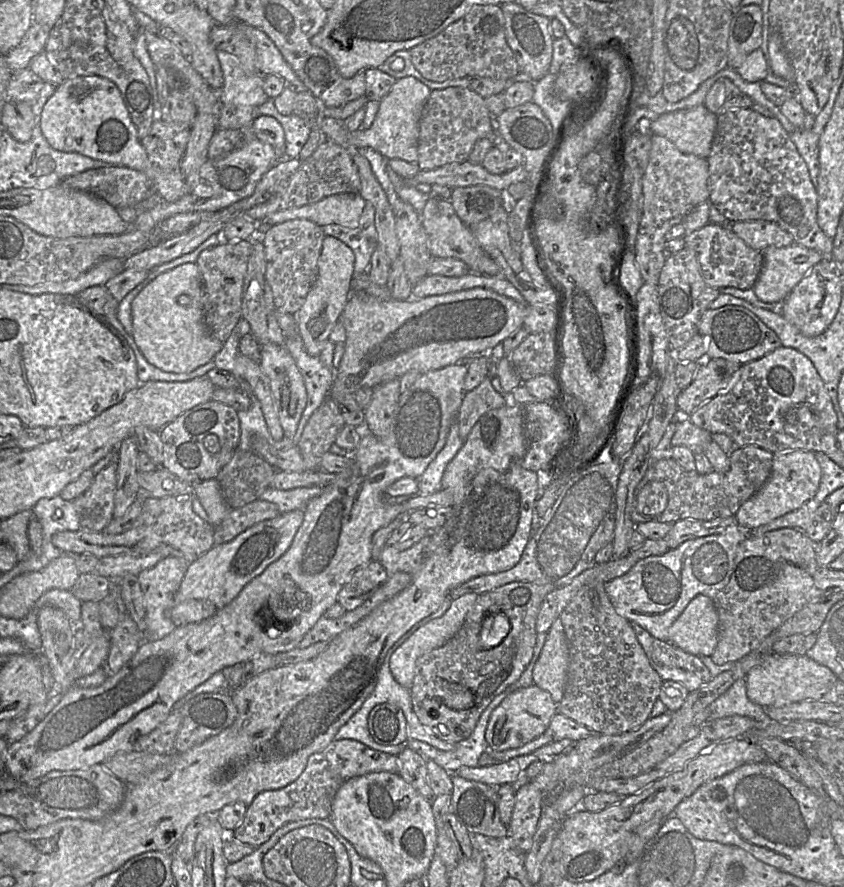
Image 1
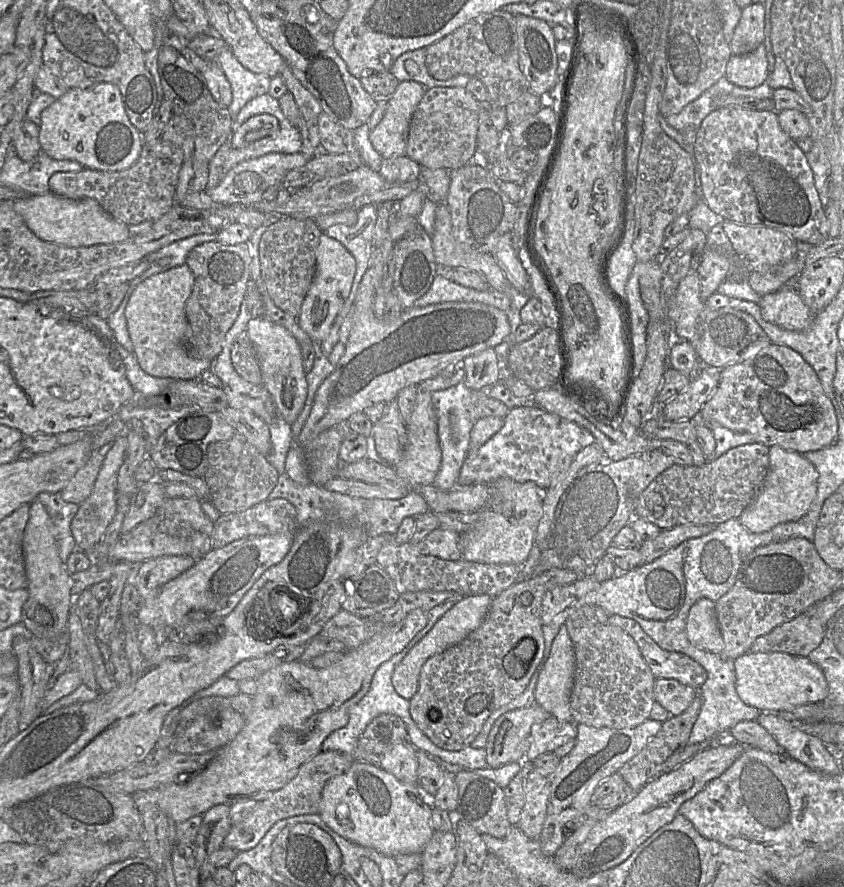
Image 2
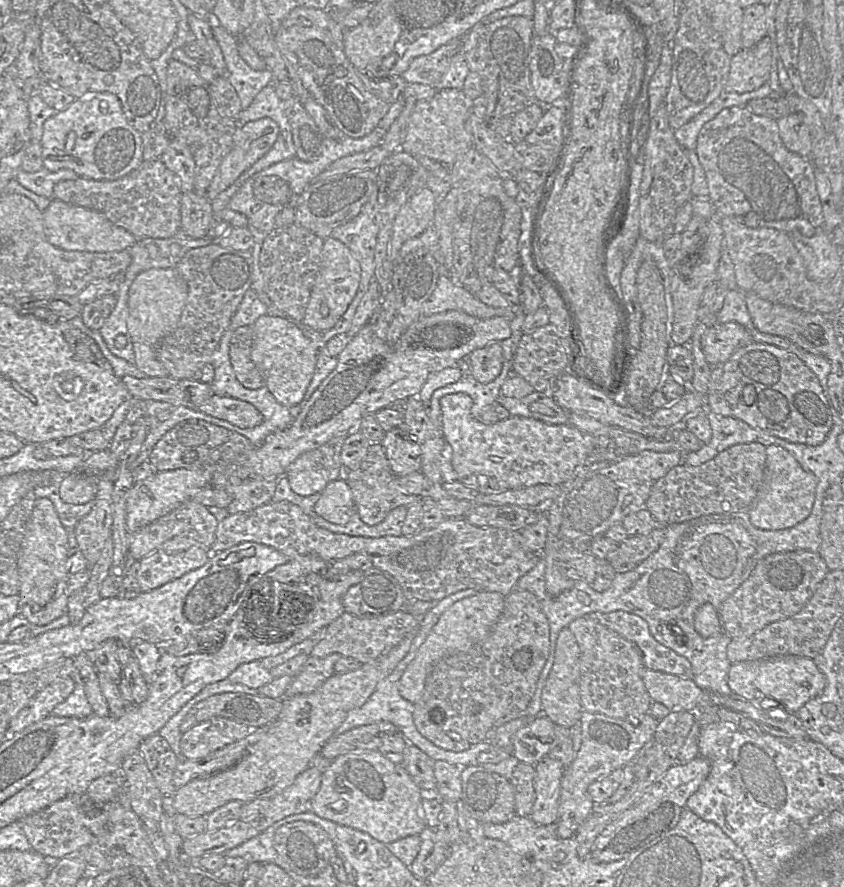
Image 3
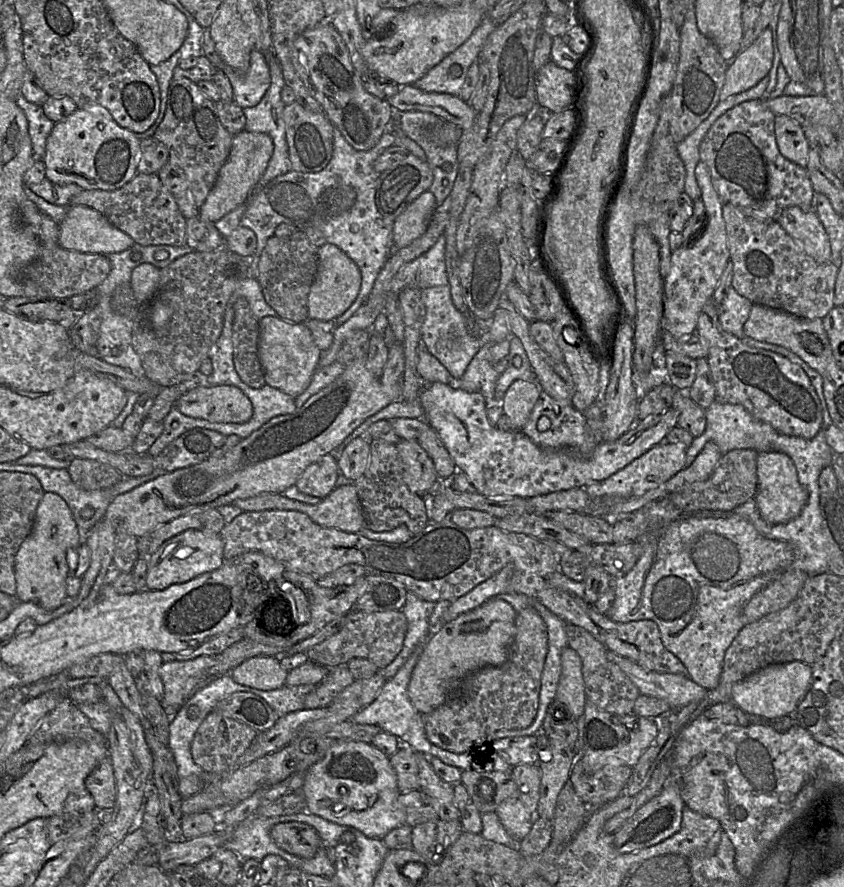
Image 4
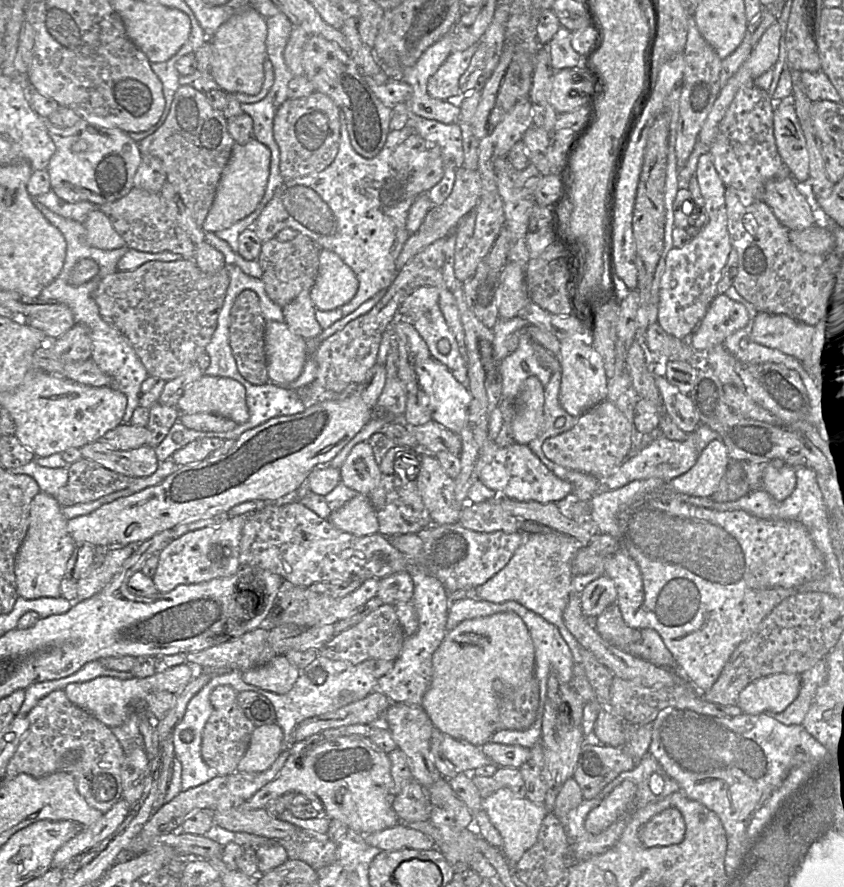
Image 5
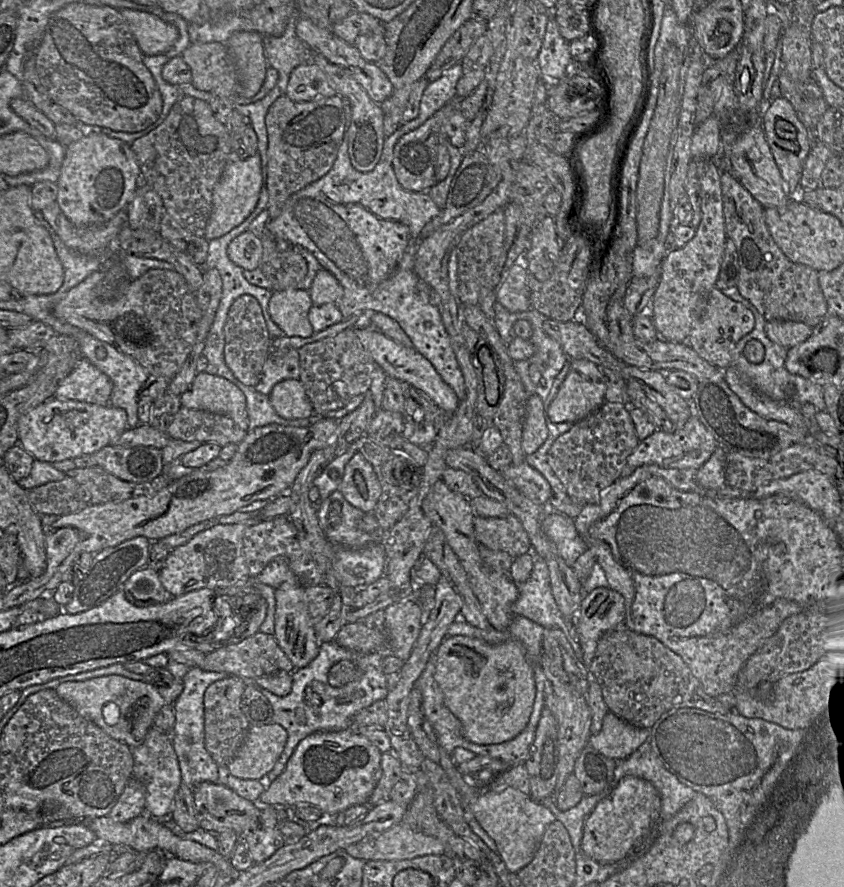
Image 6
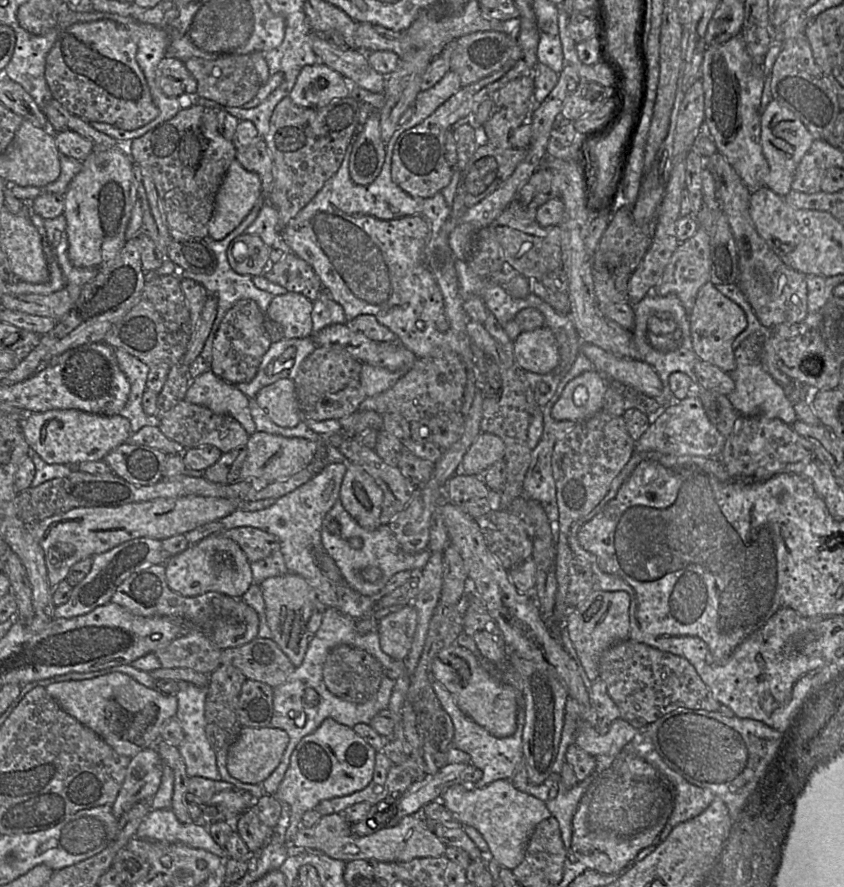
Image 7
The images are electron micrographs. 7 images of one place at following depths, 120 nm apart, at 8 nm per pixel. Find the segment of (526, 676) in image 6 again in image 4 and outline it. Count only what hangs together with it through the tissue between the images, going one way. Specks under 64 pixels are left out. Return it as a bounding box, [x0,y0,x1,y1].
[408,599,516,714]

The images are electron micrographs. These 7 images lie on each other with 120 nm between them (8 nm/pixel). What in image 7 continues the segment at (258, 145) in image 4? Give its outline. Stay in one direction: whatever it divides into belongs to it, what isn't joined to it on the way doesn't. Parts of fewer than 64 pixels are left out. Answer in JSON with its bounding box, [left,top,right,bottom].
[208,159,260,240]

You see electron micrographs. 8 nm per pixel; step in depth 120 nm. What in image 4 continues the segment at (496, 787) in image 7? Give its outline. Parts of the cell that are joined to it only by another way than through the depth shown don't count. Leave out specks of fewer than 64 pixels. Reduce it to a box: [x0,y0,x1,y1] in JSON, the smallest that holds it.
[495,798,535,840]

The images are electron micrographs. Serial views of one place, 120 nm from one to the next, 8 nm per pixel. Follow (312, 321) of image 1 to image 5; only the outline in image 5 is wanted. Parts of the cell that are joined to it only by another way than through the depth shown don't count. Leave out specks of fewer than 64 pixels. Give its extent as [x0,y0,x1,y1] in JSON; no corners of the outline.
[310,249,358,311]

